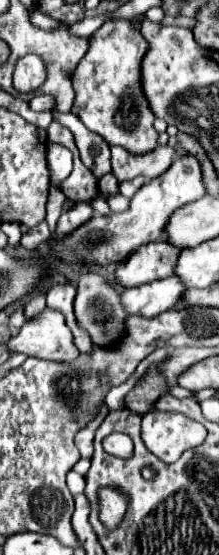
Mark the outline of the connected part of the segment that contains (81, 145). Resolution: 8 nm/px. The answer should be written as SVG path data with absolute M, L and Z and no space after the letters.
M53 112L53 118L59 120L63 126L67 126L73 132L77 148L81 150L83 164L97 178L101 178L107 172L111 172L111 150L109 150L109 144L103 142L103 138L99 138L99 134L93 134L91 130L87 130L83 126L83 122L71 112L67 112L67 114Z

